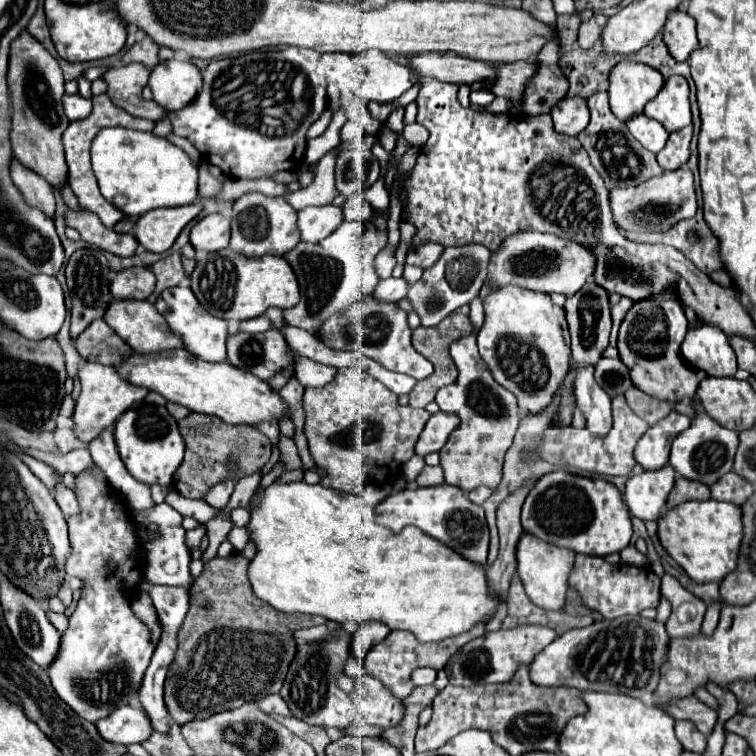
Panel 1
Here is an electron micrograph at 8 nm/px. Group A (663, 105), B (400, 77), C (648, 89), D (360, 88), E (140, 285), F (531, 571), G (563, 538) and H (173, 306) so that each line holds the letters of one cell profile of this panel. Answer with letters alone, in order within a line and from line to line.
A
B D
C
E
F
G
H

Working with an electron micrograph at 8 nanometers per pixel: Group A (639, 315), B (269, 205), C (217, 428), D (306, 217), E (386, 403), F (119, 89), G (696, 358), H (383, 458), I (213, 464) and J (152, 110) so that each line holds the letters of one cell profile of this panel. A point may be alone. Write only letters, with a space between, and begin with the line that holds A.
A
B
C I
D
E H
F J
G

